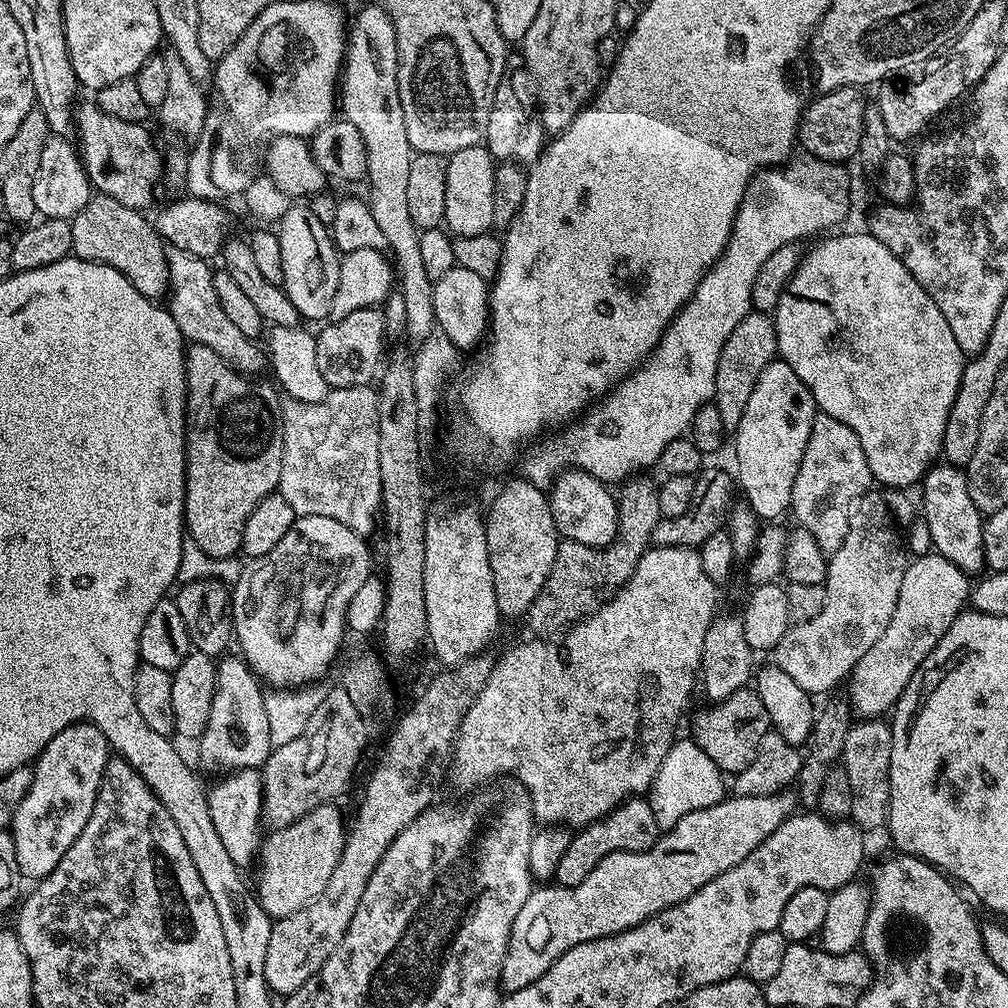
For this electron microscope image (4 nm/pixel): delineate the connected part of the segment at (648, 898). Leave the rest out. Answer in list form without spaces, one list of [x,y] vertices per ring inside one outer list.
[[[792,790],[777,792],[774,796],[732,794],[719,800],[714,806],[694,810],[686,814],[686,818],[678,818],[675,826],[667,829],[660,839],[654,842],[654,846],[650,846],[650,850],[615,852],[602,858],[602,862],[598,862],[598,866],[594,866],[594,870],[590,870],[590,874],[586,874],[586,878],[582,878],[578,886],[537,887],[526,898],[522,910],[518,910],[518,918],[514,918],[508,949],[500,967],[501,989],[505,993],[522,990],[538,978],[542,978],[542,974],[546,974],[546,970],[550,970],[550,966],[558,957],[566,954],[566,950],[603,936],[617,936],[628,928],[638,926],[643,920],[657,916],[662,910],[681,904],[690,894],[706,886],[706,882],[718,878],[718,874],[726,874],[730,866],[738,866],[738,862],[742,862],[746,854],[760,846],[778,826],[782,826],[784,820],[797,811],[797,808],[798,797]]]

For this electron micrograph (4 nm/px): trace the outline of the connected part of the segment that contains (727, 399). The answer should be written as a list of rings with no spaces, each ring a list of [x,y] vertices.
[[[753,310],[746,318],[742,318],[742,322],[738,322],[738,326],[734,326],[734,334],[730,334],[730,338],[726,338],[726,346],[722,346],[718,374],[714,374],[714,403],[718,406],[725,433],[735,433],[742,422],[746,402],[750,402],[750,390],[754,390],[754,382],[758,382],[762,370],[766,370],[766,366],[777,356],[776,322],[769,313]]]

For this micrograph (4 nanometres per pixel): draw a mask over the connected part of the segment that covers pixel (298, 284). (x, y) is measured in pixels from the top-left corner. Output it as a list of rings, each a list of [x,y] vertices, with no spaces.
[[[290,206],[278,221],[278,235],[282,246],[282,274],[284,293],[294,302],[298,314],[305,321],[328,320],[330,306],[334,302],[334,290],[338,290],[340,256],[330,235],[329,225],[318,222],[306,206]]]

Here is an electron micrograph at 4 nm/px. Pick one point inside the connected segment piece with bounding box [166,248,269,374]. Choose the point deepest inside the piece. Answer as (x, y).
(192, 301)

